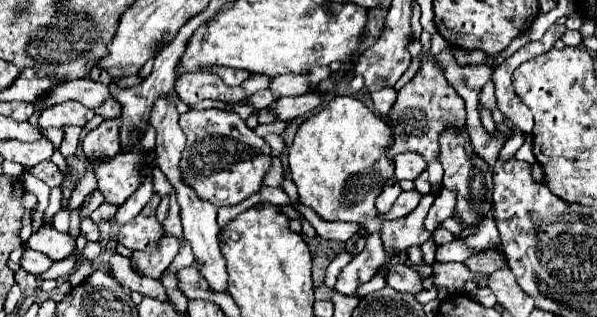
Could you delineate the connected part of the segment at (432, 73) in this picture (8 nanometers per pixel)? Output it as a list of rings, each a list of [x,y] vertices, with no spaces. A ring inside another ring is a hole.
[[[427,31],[421,33],[421,43],[423,43],[423,59],[417,75],[403,87],[399,89],[397,103],[393,105],[391,119],[395,123],[395,143],[391,145],[391,157],[395,153],[418,149],[426,162],[439,159],[439,137],[447,129],[455,129],[457,133],[465,133],[465,101],[459,97],[459,93],[447,83],[443,67],[437,63],[437,57],[431,55],[431,37]]]

